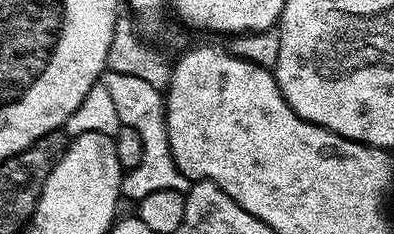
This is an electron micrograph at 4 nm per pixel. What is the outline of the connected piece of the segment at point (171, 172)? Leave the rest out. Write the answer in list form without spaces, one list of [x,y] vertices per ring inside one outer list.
[[[108,69],[103,74],[102,82],[114,102],[121,125],[129,125],[131,129],[138,131],[138,139],[142,139],[142,163],[121,176],[121,194],[125,198],[129,197],[129,202],[132,203],[146,199],[146,195],[153,191],[178,191],[187,194],[190,178],[177,167],[168,142],[166,101],[161,90],[150,87],[150,83],[145,83],[134,75],[122,75],[122,71],[113,69]]]

